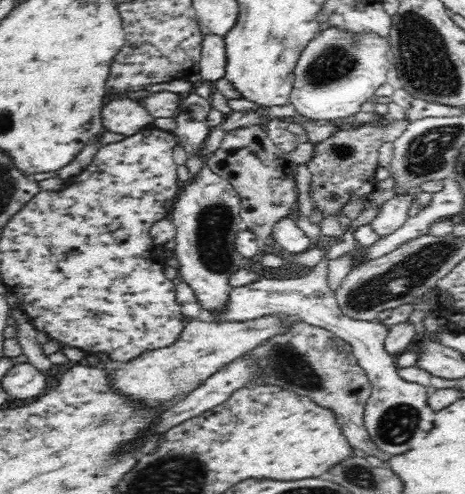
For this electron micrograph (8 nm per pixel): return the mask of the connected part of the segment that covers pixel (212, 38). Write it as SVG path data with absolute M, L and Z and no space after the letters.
M207 34L201 42L199 74L212 82L222 78L225 73L226 51L223 36Z

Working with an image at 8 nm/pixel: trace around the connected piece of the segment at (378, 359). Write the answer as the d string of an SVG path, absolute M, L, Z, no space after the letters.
M394 187L367 194L367 198L374 201L376 206L369 210L364 209L356 219L352 219L341 240L336 240L331 245L330 252L324 255L307 275L302 277L290 276L284 279L263 277L250 284L233 287L225 307L219 313L212 315L203 312L198 319L245 322L266 315L284 314L298 317L310 326L325 328L345 340L352 347L358 365L363 368L372 385L372 393L367 400L363 416L366 430L372 442L380 450L392 455L399 455L408 452L411 448L418 447L427 432L433 427L436 414L432 412L427 401L429 390L425 386L404 380L398 374L399 368L395 363L395 356L386 352L384 346L389 328L378 321L360 321L344 317L337 303L335 292L328 287L327 283L328 262L354 251L357 241L352 232L358 226L369 225L376 218L376 214L383 204L394 196L396 196Z

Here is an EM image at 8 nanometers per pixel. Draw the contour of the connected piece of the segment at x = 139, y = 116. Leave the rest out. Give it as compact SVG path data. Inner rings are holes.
M128 97L106 102L101 115L105 130L124 137L140 133L146 126L151 126L155 119L138 100L134 101Z

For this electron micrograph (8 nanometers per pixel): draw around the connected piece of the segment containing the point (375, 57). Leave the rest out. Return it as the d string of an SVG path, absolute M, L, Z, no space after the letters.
M328 27L326 30L320 31L298 57L289 102L294 105L298 115L312 121L347 118L360 112L360 106L368 100L373 100L374 92L388 80L388 70L390 70L386 57L388 50L390 50L389 39L380 37L372 31L357 35L354 35L352 31L338 29L338 27Z

